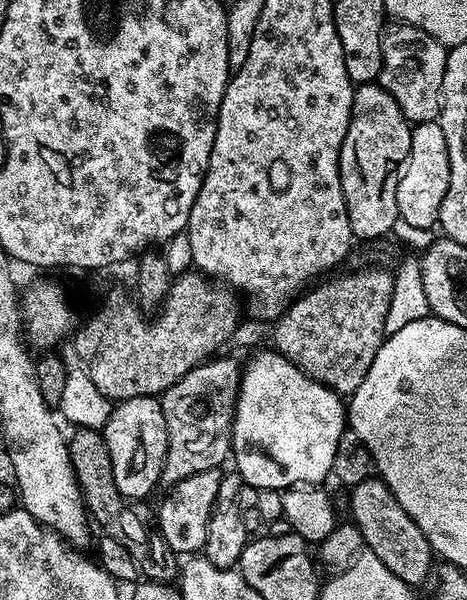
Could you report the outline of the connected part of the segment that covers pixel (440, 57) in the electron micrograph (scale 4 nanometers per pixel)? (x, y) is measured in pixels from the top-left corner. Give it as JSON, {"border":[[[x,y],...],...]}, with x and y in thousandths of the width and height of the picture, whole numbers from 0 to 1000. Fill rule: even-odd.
{"border":[[[863,38],[824,40],[814,70],[818,118],[809,140],[827,152],[835,152],[835,158],[844,158],[844,172],[861,178],[861,192],[876,205],[936,200],[946,167],[946,132],[955,125],[955,77],[938,65],[929,65],[929,58]]]}

